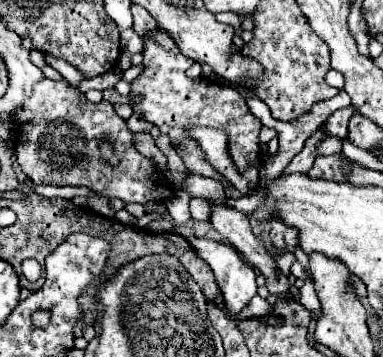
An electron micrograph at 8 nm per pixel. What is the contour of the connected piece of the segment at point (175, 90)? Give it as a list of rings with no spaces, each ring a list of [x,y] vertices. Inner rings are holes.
[[[156,30],[154,34],[146,36],[144,40],[146,50],[144,50],[144,66],[146,70],[142,72],[140,78],[132,82],[132,96],[142,96],[140,104],[134,104],[134,112],[142,114],[148,122],[158,126],[162,134],[168,134],[170,142],[176,144],[176,152],[184,160],[186,168],[192,174],[208,176],[208,178],[218,178],[220,174],[204,160],[204,154],[200,148],[188,140],[184,124],[198,124],[198,126],[210,126],[210,128],[220,128],[228,134],[230,138],[230,156],[236,162],[238,170],[250,180],[256,182],[260,174],[260,128],[262,122],[250,114],[246,102],[234,88],[222,88],[216,84],[210,84],[200,78],[188,78],[186,68],[190,68],[190,58],[186,58],[174,40],[168,40],[162,30]]]

